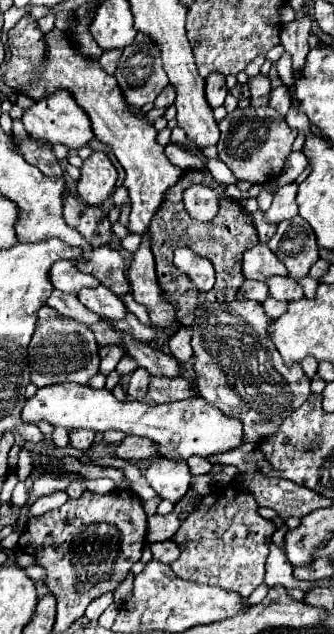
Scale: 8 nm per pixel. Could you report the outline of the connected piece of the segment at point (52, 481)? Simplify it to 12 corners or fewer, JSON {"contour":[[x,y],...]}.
{"contour":[[39,476],[33,482],[27,504],[53,490],[65,490],[69,480]]}

